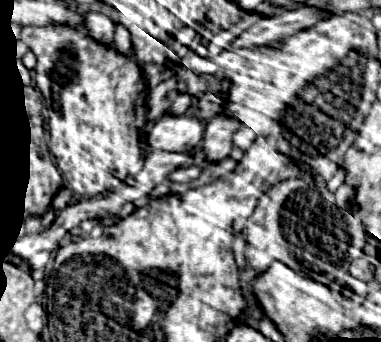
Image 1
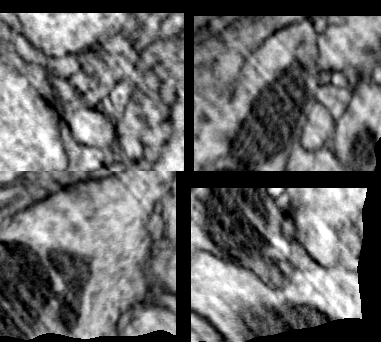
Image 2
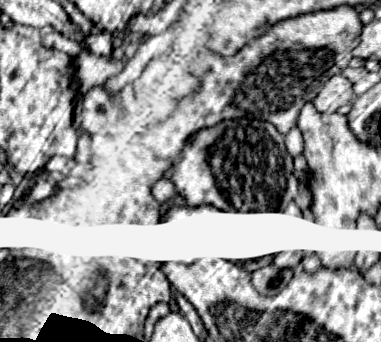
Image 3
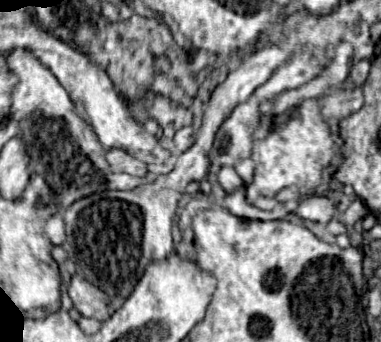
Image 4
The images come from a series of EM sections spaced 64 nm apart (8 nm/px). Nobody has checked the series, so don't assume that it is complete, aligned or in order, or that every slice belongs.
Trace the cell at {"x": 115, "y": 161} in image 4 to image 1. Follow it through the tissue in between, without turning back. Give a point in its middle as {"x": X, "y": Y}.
{"x": 246, "y": 137}

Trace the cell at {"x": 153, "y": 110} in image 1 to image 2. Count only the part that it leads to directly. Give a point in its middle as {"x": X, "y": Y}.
{"x": 79, "y": 83}

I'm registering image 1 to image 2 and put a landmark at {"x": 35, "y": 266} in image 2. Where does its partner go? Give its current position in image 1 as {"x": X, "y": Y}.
{"x": 121, "y": 280}

